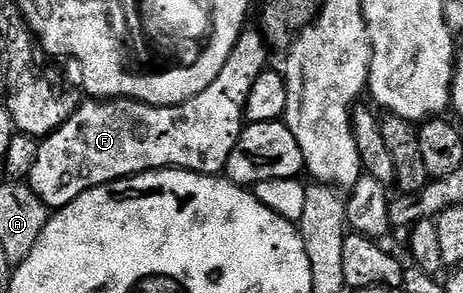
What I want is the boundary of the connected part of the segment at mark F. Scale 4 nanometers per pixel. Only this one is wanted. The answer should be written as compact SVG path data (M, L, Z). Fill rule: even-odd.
M243 30L242 36L229 55L224 69L220 69L220 77L204 89L204 93L196 93L188 101L175 107L154 107L151 103L140 103L136 99L108 99L105 101L86 101L72 113L72 117L60 129L45 136L39 142L39 155L28 178L30 187L51 209L66 207L80 193L105 183L114 183L117 179L130 179L133 175L143 175L146 171L195 171L198 175L221 176L226 170L228 157L232 157L232 149L236 149L236 141L242 136L242 128L246 118L246 102L248 93L252 93L252 85L260 77L260 73L268 70L266 63L272 56L271 48L261 30Z

